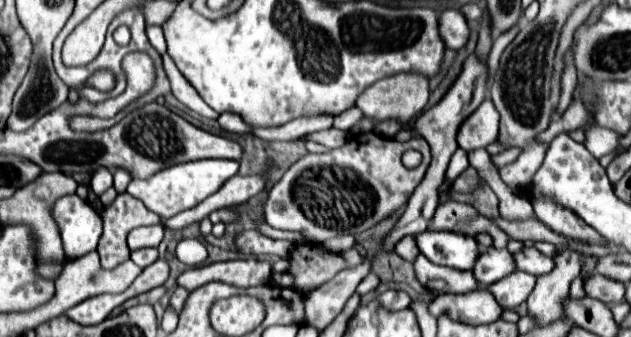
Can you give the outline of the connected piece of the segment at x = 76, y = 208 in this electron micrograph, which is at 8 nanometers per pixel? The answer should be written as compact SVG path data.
M76 194L64 196L54 204L54 216L62 234L66 254L86 254L96 250L103 232L100 214Z

